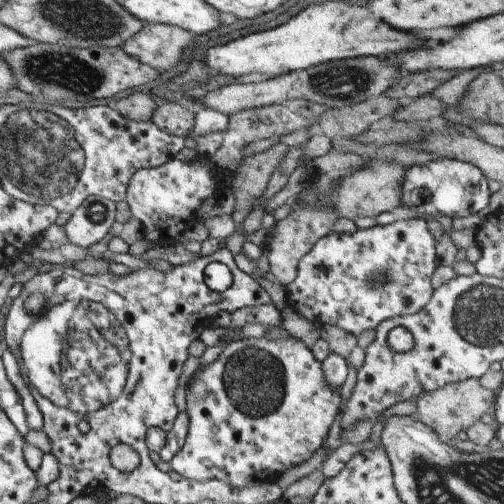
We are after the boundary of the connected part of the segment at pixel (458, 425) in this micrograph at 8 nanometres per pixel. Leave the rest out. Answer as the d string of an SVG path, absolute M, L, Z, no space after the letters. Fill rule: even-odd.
M476 378L449 384L437 391L424 393L416 399L416 411L413 416L434 432L446 434L452 440L456 439L460 430L466 431L471 424L480 421L486 412L493 412L496 405L493 392L480 386L479 379Z

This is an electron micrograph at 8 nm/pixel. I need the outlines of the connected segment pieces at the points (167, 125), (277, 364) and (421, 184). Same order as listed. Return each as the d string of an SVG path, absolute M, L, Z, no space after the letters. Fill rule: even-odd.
M164 101L159 102L151 121L160 130L179 137L187 137L194 128L195 114L180 104Z
M291 334L289 337L279 340L268 340L265 337L246 337L245 339L232 341L224 349L224 352L218 355L216 360L194 372L185 388L185 394L187 406L185 411L189 416L187 437L184 446L170 461L170 466L172 466L172 470L175 470L184 478L196 479L198 482L218 479L231 487L249 487L252 485L252 482L254 484L276 483L282 472L286 472L288 468L298 466L298 464L302 464L305 460L312 458L314 452L324 446L328 430L330 430L332 422L336 420L336 414L338 414L338 408L340 408L341 404L340 388L328 384L321 362L315 358L311 348Z
M446 157L432 159L421 165L407 167L400 189L401 202L420 214L443 214L452 219L478 214L489 205L492 196L488 180L478 165Z

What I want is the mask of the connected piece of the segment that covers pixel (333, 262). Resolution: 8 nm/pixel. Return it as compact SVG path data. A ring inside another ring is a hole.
M414 219L409 222L400 221L389 225L377 225L374 228L358 229L355 233L330 233L323 236L313 247L306 256L300 259L297 266L296 278L287 284L287 292L289 298L289 304L293 306L294 310L301 314L304 318L308 319L312 324L315 324L319 328L325 324L331 324L345 330L348 334L354 335L358 338L365 332L374 331L375 328L383 321L393 319L401 316L408 316L417 313L422 310L430 300L434 287L430 282L430 277L434 274L434 270L440 264L435 247L435 238L426 227L426 221L422 219Z

